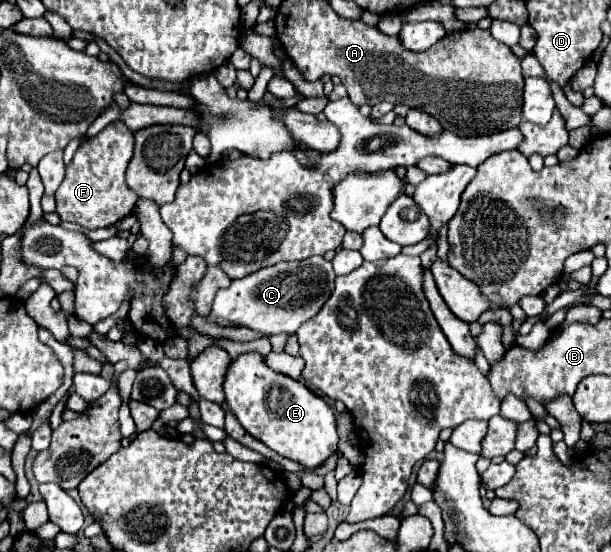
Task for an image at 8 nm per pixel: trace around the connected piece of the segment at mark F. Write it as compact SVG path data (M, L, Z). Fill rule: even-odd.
M122 121L110 123L96 137L88 137L74 153L70 165L66 167L66 177L54 195L58 217L84 229L100 229L130 215L138 201L138 195L126 183L126 167L132 155L134 133L122 125Z

